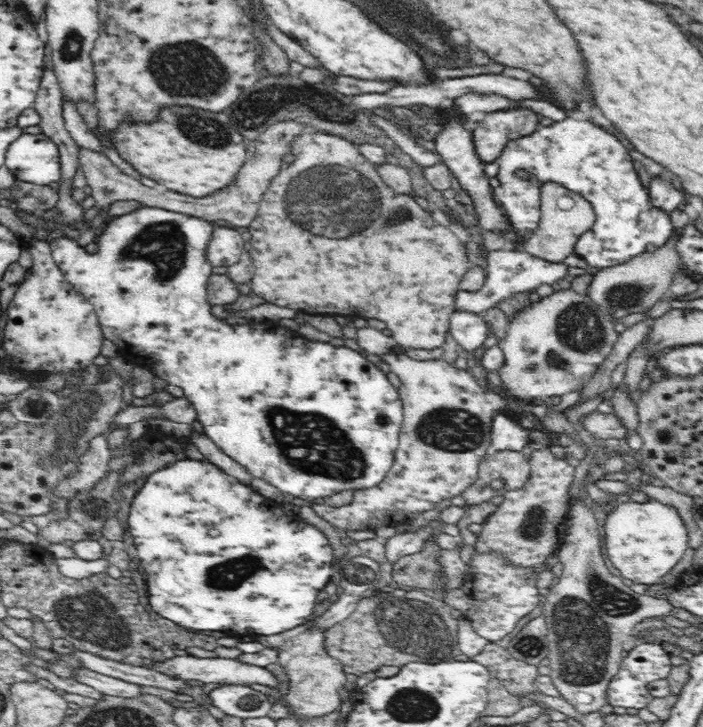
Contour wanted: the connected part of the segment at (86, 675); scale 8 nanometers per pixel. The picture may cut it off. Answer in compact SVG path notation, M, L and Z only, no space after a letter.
M78 667L75 670L76 682L82 682L86 686L92 686L103 695L110 695L120 698L138 698L142 695L140 685L128 682L119 678L112 678L94 672L86 667Z

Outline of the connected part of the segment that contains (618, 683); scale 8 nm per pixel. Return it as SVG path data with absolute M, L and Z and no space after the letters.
M641 641L630 651L626 652L621 660L620 670L610 680L607 691L608 706L638 710L647 708L653 697L648 692L646 685L653 680L667 678L672 667L668 655L660 643Z

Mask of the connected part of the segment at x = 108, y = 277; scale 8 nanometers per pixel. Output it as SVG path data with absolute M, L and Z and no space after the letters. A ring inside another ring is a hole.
M142 205L130 214L116 217L110 223L106 222L96 237L98 250L94 250L94 254L90 254L90 250L85 250L78 245L77 241L70 240L66 236L50 243L50 246L52 257L63 273L64 279L93 304L102 334L118 347L119 356L133 365L148 367L158 384L180 386L186 399L194 405L204 434L210 437L224 454L234 458L244 468L248 468L252 476L268 480L280 492L308 500L304 502L307 504L344 490L356 492L380 484L394 462L403 421L403 402L397 389L388 381L386 374L376 367L376 364L370 362L366 356L345 346L336 348L327 342L312 341L299 335L292 336L295 333L290 329L283 330L278 326L276 328L268 326L268 330L263 330L263 328L251 328L248 324L228 325L224 320L216 319L210 311L211 304L207 301L208 282L210 276L213 275L213 265L208 263L206 252L212 233L212 224L206 219Z

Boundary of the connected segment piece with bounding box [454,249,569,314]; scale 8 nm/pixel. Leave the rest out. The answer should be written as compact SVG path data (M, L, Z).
M496 250L488 253L487 256L487 276L484 285L478 292L465 292L460 289L454 301L455 310L482 314L488 309L496 308L506 298L512 298L519 293L529 294L543 284L552 285L568 276L569 266L563 261L548 262L531 256L525 251Z

